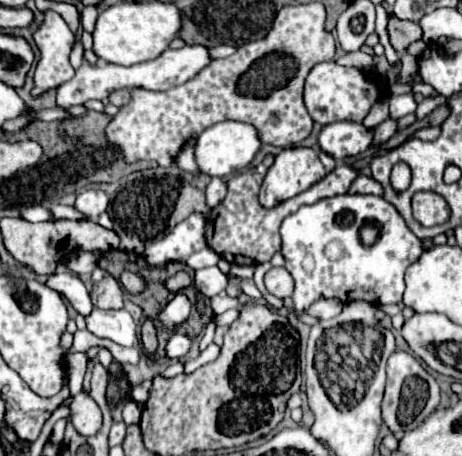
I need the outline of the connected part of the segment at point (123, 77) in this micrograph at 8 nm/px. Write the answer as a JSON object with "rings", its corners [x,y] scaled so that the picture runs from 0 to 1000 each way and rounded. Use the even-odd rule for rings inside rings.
{"rings":[[[398,99],[394,107],[359,107],[351,121],[342,121],[329,134],[312,134],[286,147],[264,147],[264,143],[242,143],[242,138],[212,138],[212,143],[195,143],[182,138],[173,151],[165,151],[165,164],[134,182],[126,191],[126,235],[156,235],[156,230],[177,230],[195,217],[229,217],[229,208],[247,195],[290,195],[290,191],[307,191],[307,195],[329,195],[329,200],[359,200],[368,191],[394,186],[403,178],[411,178],[416,169],[424,169],[442,147],[450,147],[459,134],[455,125],[455,107],[442,99]]]}

